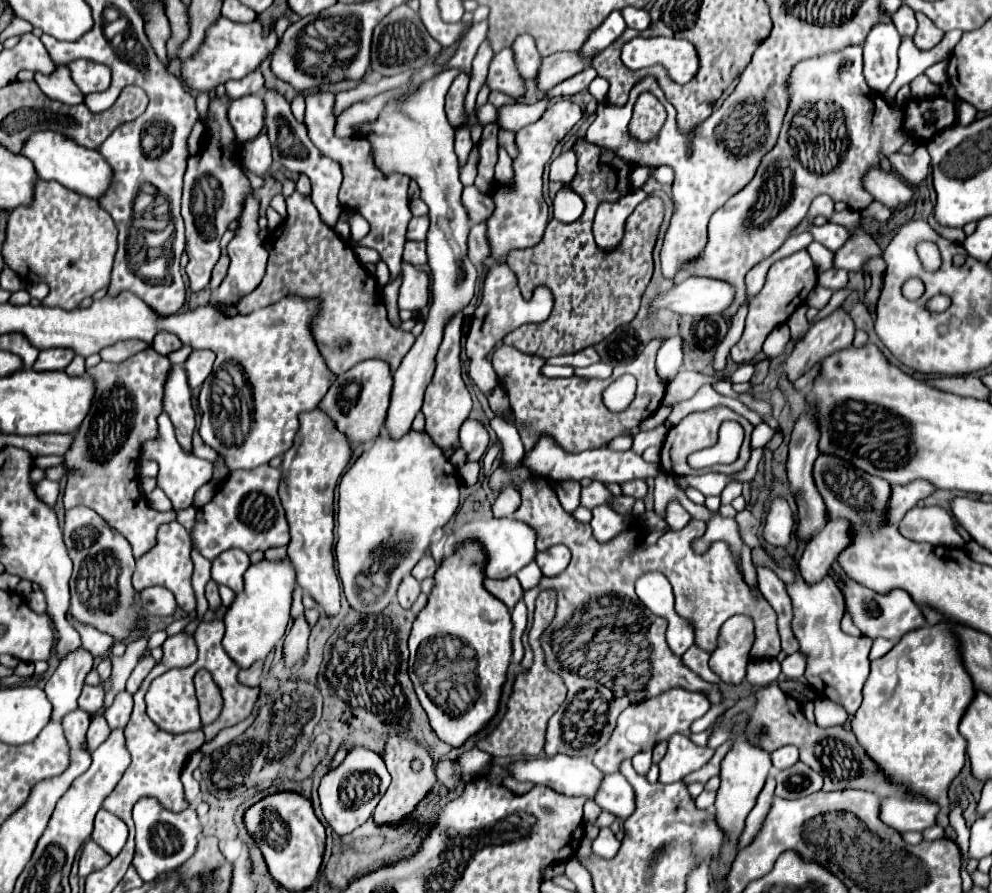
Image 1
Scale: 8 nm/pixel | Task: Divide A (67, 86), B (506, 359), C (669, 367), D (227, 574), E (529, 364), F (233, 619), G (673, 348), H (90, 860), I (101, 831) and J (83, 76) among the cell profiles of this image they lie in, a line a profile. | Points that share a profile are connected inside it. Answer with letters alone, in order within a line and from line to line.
A
B E
C G
D
F
H
I
J

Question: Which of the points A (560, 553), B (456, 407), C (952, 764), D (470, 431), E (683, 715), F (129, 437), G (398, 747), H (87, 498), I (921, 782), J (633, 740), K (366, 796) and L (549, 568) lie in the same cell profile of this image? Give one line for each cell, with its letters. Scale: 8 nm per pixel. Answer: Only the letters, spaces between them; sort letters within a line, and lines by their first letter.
A L
B
C I
D
E J
F H
G
K

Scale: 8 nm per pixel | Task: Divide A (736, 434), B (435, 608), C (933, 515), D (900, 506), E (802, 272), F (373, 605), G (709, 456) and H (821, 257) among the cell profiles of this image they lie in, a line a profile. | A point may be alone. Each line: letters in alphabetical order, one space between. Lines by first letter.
A G
B
C
D
E
F
H

